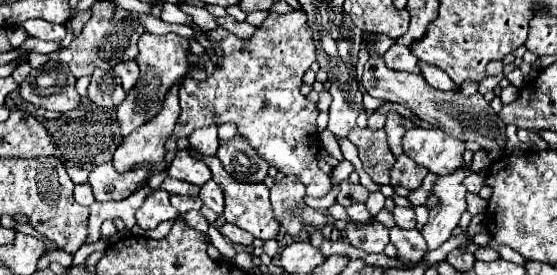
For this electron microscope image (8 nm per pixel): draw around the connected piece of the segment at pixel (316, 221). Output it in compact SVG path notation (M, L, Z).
M294 176L280 178L270 190L270 204L274 218L290 238L302 238L308 230L322 230L328 222L326 212L310 208L304 202L304 184Z

